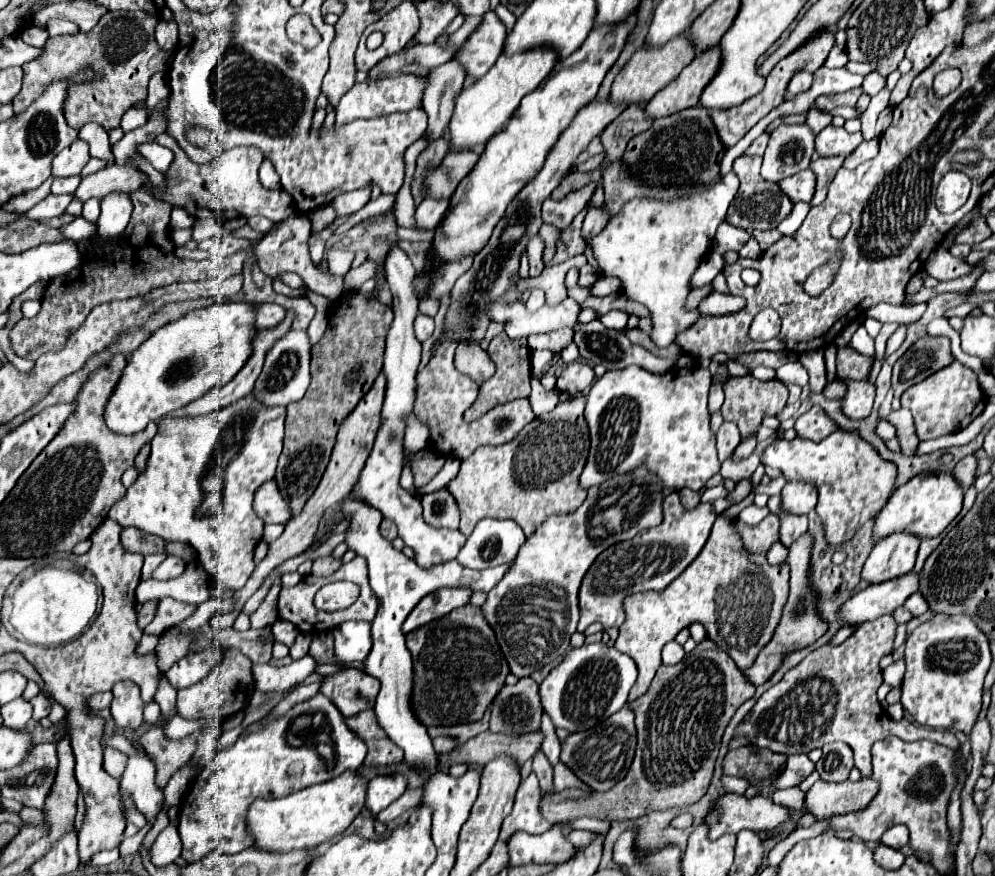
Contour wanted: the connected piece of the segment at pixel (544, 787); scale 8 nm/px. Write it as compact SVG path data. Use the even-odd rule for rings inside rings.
M538 752L536 756L534 756L534 774L538 776L538 780L540 780L540 790L542 790L542 794L546 796L546 794L552 794L554 792L554 788L552 788L552 766L550 766L550 762L544 758L544 754L542 752Z

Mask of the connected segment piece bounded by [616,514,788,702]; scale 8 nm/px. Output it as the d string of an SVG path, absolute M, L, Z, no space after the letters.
M720 514L714 522L712 534L704 550L700 552L700 558L696 558L696 562L692 562L692 566L688 566L688 570L680 578L670 582L662 592L640 592L640 594L630 594L628 598L624 598L626 620L620 626L616 650L628 654L638 664L638 680L630 690L630 702L640 698L648 690L656 670L662 664L660 652L664 644L674 640L680 630L688 628L694 622L700 622L704 626L708 638L720 648L724 648L740 670L746 670L748 666L752 666L752 662L756 660L756 654L770 642L780 622L784 602L788 598L788 566L770 566L766 556L750 554L744 548L734 522L736 522L734 518L726 518L724 514Z

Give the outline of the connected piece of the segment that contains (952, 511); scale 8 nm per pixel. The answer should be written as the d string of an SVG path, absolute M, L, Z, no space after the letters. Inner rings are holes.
M952 470L942 472L924 472L902 484L896 494L890 496L888 504L880 510L876 518L876 538L884 538L894 530L912 532L920 538L938 536L962 510L964 488L956 482Z

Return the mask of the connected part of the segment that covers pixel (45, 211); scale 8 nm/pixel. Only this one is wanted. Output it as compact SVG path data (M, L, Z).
M62 194L62 196L46 196L44 200L40 200L36 206L32 206L26 212L28 220L44 220L44 218L56 218L62 216L66 212L66 206L72 202L72 194Z

